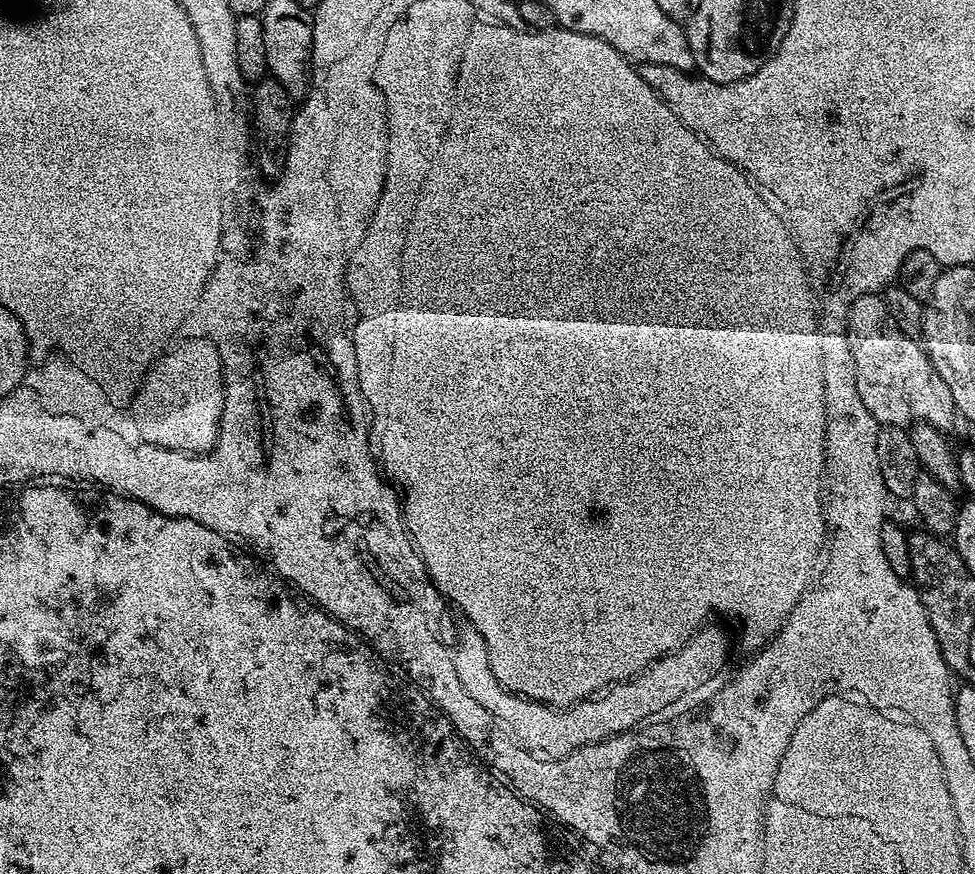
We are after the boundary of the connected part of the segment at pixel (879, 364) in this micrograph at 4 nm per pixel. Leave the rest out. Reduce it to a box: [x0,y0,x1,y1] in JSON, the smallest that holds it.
[848,295,958,430]

